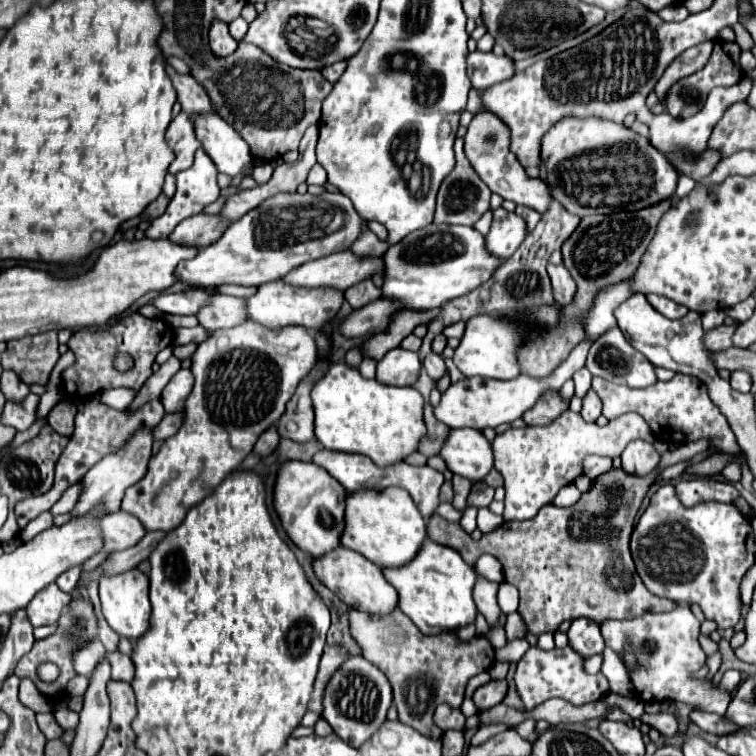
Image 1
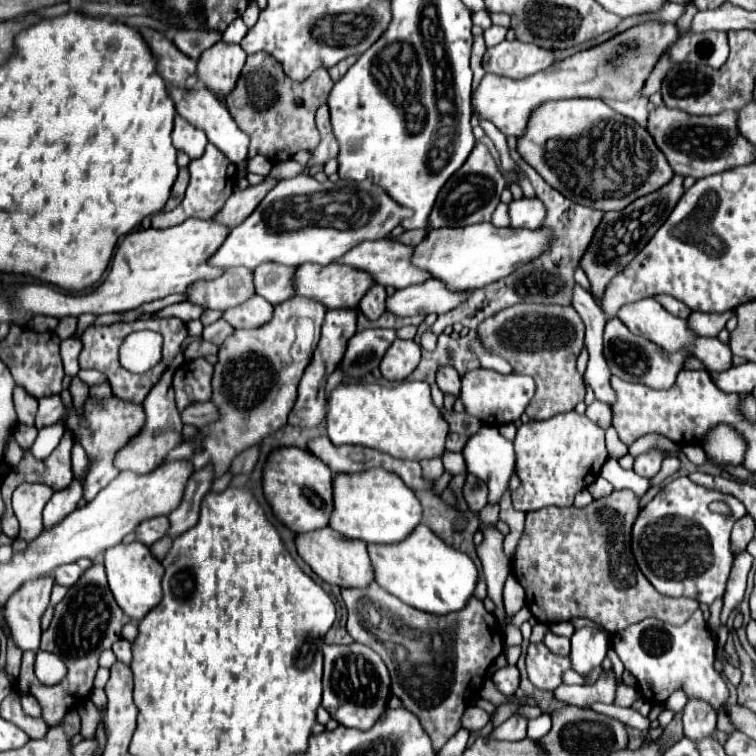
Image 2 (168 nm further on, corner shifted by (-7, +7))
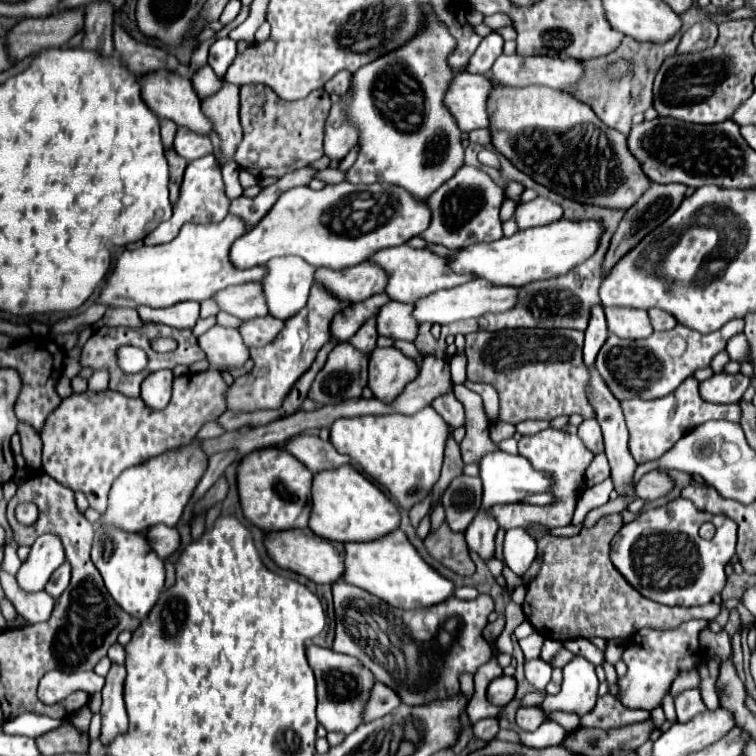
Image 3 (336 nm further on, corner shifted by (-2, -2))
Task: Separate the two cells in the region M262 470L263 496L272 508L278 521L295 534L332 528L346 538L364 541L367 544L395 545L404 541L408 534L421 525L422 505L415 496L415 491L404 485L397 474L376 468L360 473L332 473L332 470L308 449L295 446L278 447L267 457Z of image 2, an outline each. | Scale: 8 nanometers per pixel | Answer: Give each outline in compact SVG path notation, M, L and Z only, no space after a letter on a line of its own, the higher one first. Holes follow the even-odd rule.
M295 446L278 447L267 459L262 470L263 496L278 521L295 534L327 528L334 509L332 470L308 449Z
M380 468L336 474L332 486L334 509L328 527L346 538L367 544L395 545L421 525L423 511L416 492L404 485L397 474Z

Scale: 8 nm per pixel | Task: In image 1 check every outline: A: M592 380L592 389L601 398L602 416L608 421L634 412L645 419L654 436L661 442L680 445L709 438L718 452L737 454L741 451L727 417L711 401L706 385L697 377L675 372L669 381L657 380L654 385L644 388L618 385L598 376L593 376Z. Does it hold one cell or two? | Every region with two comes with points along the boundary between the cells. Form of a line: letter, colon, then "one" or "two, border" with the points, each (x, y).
A: one

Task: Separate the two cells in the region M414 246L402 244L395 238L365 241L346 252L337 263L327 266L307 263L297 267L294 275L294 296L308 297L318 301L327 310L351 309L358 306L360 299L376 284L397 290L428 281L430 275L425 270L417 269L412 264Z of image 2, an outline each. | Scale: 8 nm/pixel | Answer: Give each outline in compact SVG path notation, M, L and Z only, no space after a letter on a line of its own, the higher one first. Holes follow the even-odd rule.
M389 237L383 240L365 241L346 252L337 263L354 266L356 269L365 271L373 276L377 284L387 287L392 286L397 290L407 288L415 284L428 281L430 275L425 270L417 269L412 264L414 246L402 244L395 238Z
M307 263L307 265L297 267L295 272L294 296L308 297L310 300L318 301L327 310L351 309L353 306L358 306L360 299L364 298L369 287L374 287L376 284L373 276L354 268L354 266L339 263L321 266Z

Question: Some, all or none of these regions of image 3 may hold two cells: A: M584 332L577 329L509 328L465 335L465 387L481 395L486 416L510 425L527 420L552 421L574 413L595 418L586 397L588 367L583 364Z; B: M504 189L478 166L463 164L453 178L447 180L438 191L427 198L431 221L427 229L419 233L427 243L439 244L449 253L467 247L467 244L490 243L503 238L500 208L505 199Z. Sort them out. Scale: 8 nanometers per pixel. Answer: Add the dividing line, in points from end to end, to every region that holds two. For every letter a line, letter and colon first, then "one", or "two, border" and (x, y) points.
A: two, border (466, 379), (488, 382), (493, 385), (499, 400), (498, 419)
B: one

